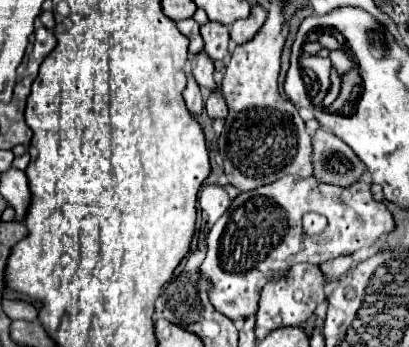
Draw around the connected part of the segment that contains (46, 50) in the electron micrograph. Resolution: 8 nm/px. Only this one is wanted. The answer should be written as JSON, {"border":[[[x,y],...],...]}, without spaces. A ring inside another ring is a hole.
{"border":[[[40,26],[36,32],[34,32],[36,40],[34,40],[34,48],[32,48],[32,54],[30,54],[30,60],[28,60],[28,76],[26,76],[26,96],[30,92],[30,84],[32,80],[36,78],[38,74],[38,66],[42,64],[42,60],[54,50],[56,46],[56,38],[50,30],[46,30],[44,26]]]}

